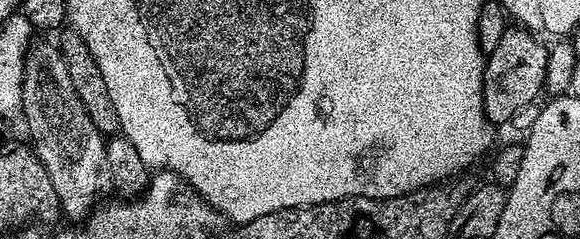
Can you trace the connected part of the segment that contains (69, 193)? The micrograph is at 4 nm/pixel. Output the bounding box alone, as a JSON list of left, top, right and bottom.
[20,40,112,219]

